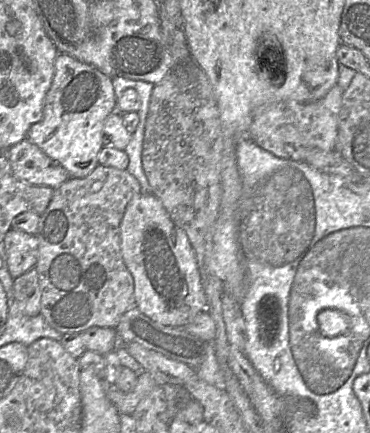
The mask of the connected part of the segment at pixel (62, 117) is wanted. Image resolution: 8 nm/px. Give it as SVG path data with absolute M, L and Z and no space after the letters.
M59 53L52 84L44 99L43 118L29 128L26 138L58 161L70 178L85 178L98 165L98 154L104 147L104 123L115 111L117 103L112 78L92 65Z

